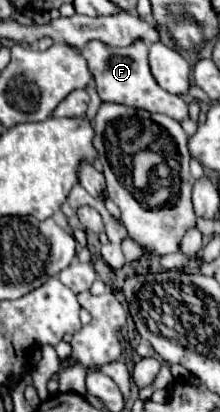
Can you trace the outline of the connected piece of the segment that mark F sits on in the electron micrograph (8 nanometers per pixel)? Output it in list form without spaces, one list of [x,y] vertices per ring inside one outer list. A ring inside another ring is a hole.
[[[135,39],[127,47],[111,47],[103,41],[89,41],[81,49],[81,55],[87,61],[87,67],[95,79],[97,93],[103,103],[121,103],[121,105],[143,109],[149,113],[163,113],[177,121],[185,119],[187,103],[183,101],[183,97],[171,95],[157,85],[157,81],[153,79],[153,75],[149,71],[147,51],[149,51],[149,43],[145,39]]]

